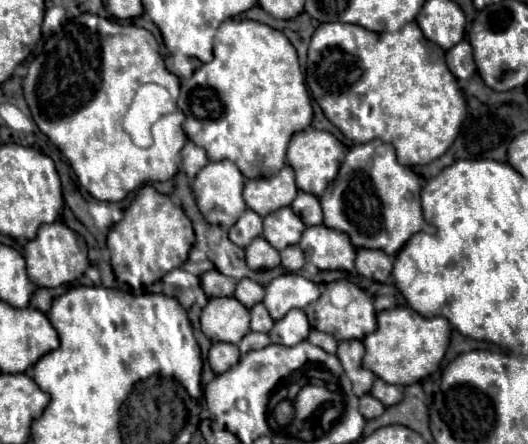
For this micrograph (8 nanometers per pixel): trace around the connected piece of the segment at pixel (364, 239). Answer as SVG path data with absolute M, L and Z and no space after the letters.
M372 140L350 148L338 178L320 196L324 224L346 232L356 248L378 248L394 256L416 232L422 230L420 178L396 160L392 144Z

